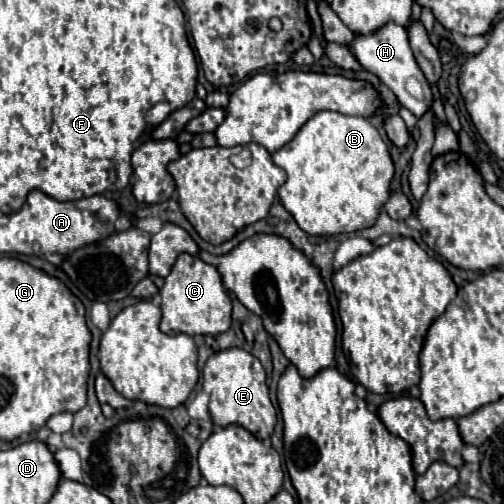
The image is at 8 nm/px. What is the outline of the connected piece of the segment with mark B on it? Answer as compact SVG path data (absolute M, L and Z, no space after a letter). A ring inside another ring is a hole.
M330 110L318 112L300 128L294 140L272 154L272 160L288 174L286 182L278 190L278 196L296 224L308 234L334 236L340 232L348 234L364 230L376 222L376 214L380 214L384 202L388 202L390 182L394 178L394 162L390 160L388 146L384 144L382 136L366 118L344 116Z

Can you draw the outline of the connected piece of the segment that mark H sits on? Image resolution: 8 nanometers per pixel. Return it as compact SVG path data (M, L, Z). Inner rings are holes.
M388 22L388 24L384 24L380 30L376 30L370 36L368 34L354 34L354 40L348 44L348 50L354 54L354 58L360 62L360 66L364 70L376 74L396 94L396 98L400 100L400 104L404 108L408 108L414 116L420 118L428 110L428 106L432 102L432 92L430 92L430 86L428 86L424 74L420 72L420 68L418 68L418 64L414 60L414 54L410 50L408 34L406 34L404 26ZM410 76L414 76L420 82L420 86L422 86L422 98L420 100L414 98L414 96L410 96L408 90L406 90L406 82L408 82Z

